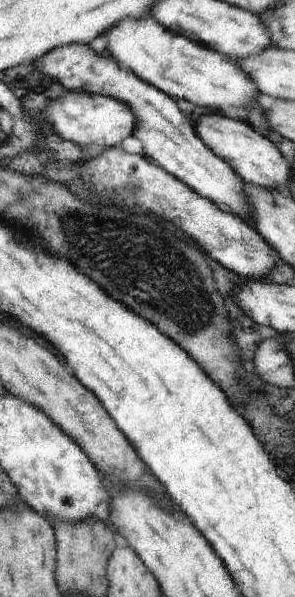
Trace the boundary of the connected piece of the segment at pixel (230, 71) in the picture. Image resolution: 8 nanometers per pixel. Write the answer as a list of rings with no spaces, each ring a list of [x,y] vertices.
[[[152,17],[124,19],[104,35],[108,39],[111,59],[142,81],[172,98],[185,99],[195,106],[210,108],[212,113],[224,113],[228,106],[244,108],[260,96],[254,79],[238,67],[238,63],[212,51],[185,36],[173,34]]]

